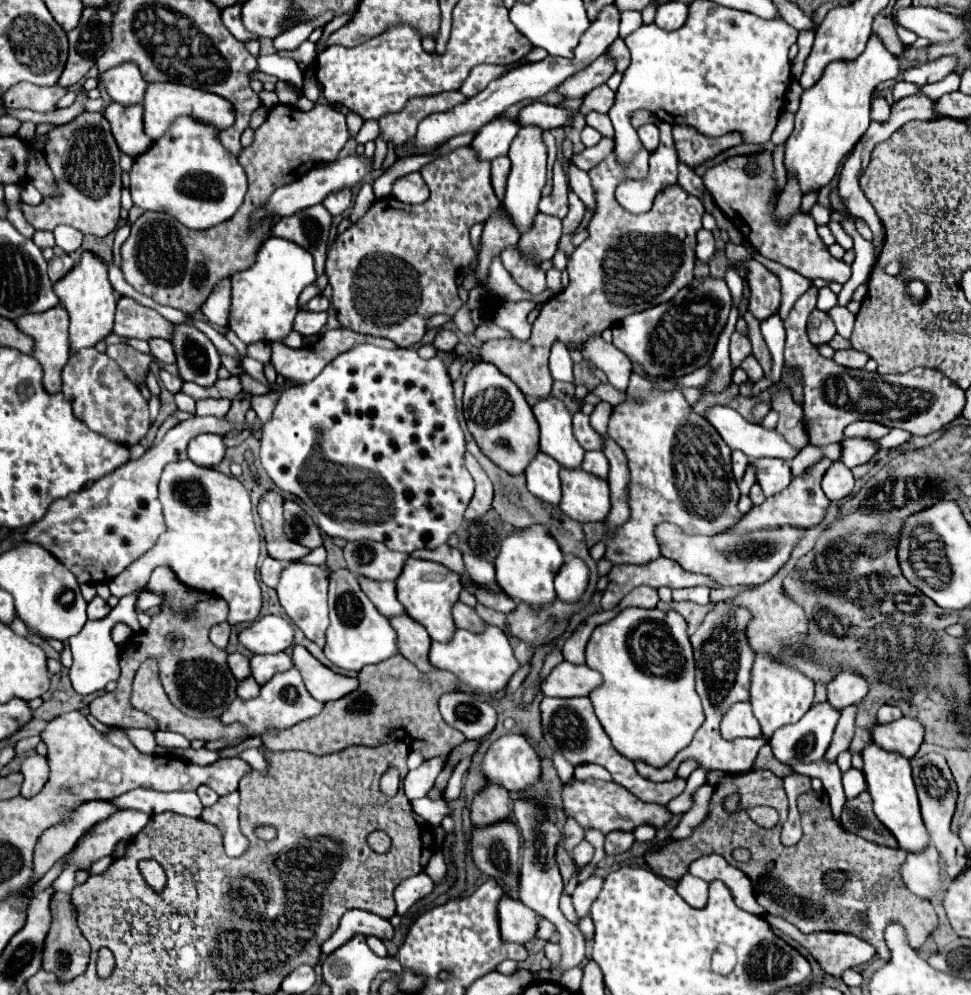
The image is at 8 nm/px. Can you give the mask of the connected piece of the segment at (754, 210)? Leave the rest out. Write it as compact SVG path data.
M762 150L758 154L740 154L732 156L712 168L708 168L702 176L704 186L714 196L718 208L726 214L726 218L744 234L744 238L764 256L774 262L784 264L800 272L802 276L814 280L824 278L830 282L844 284L850 278L850 266L832 258L824 242L816 234L816 222L810 212L798 210L790 216L788 222L778 222L776 210L780 194L774 192L774 158L770 150Z

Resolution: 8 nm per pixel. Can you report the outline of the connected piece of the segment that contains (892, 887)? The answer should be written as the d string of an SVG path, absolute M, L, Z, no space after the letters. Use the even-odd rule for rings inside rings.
M768 770L762 772L746 772L746 774L728 774L728 778L724 778L718 786L716 792L712 796L712 804L710 804L710 816L704 820L704 824L700 824L694 834L686 840L672 840L670 844L666 844L662 850L650 852L646 854L646 862L648 866L670 880L678 880L682 874L686 874L688 864L696 858L700 858L702 854L720 854L724 856L732 866L740 868L754 886L756 892L756 900L760 906L764 906L764 910L768 914L778 914L782 918L786 918L788 922L792 922L796 928L800 928L804 934L810 932L844 932L844 934L852 934L858 936L860 940L866 940L868 944L872 944L876 948L876 954L888 962L890 960L890 952L884 946L884 926L890 920L896 920L900 924L904 924L904 928L908 930L908 938L910 938L910 946L912 948L920 948L926 938L934 932L934 928L938 926L938 916L932 908L932 904L924 898L914 896L902 882L900 878L900 866L904 864L906 852L900 848L886 848L886 846L876 846L856 834L848 834L846 830L842 830L840 826L836 826L832 814L830 814L830 804L828 804L828 796L824 792L806 792L798 798L798 810L802 814L802 830L804 830L804 838L796 844L786 848L780 842L780 822L766 830L760 828L756 822L752 822L752 818L748 816L748 810L754 806L772 806L776 810L780 810L776 806L776 776ZM730 794L740 794L740 810L734 814L728 814L724 810L724 800ZM734 848L748 848L750 850L750 860L748 862L736 862L732 858L732 850Z

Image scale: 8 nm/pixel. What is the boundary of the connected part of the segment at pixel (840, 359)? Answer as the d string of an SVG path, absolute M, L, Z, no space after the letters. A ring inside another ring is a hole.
M854 348L848 350L836 350L834 352L834 362L846 368L864 368L864 364L868 362L868 354L858 352Z

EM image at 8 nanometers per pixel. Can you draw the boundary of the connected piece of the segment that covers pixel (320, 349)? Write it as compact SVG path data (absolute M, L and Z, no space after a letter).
M336 328L336 330L326 330L316 344L312 346L304 346L304 348L290 348L286 346L284 342L274 342L272 344L272 364L276 368L276 372L280 372L284 378L294 378L296 382L308 382L312 378L316 378L322 368L332 362L338 354L350 350L352 346L356 344L362 344L362 342L368 342L368 344L376 344L376 346L382 346L382 348L396 348L396 344L388 338L376 338L376 336L366 336L366 334L359 334L358 332L352 332L348 328Z

